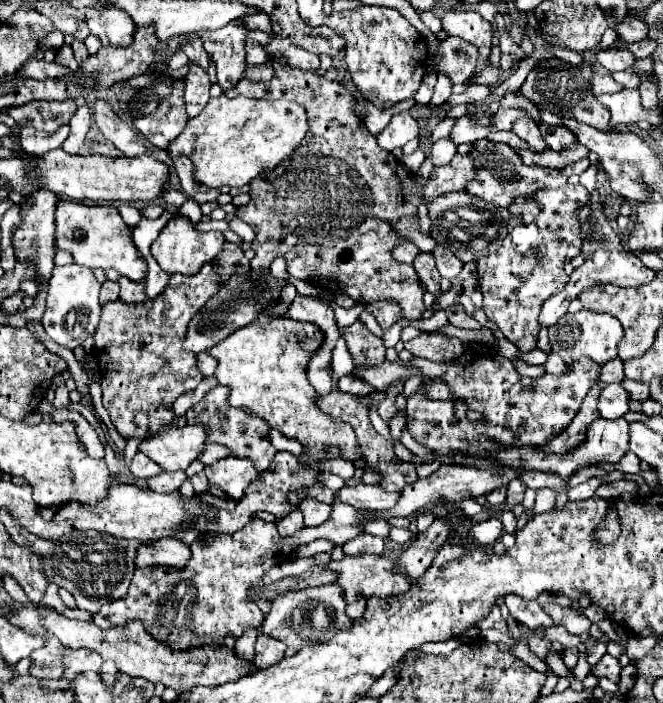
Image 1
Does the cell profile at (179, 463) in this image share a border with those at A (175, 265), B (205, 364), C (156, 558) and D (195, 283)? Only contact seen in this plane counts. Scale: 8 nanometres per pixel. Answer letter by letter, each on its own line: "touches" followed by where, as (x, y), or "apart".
A: apart
B: apart
C: apart
D: touches (159, 430)

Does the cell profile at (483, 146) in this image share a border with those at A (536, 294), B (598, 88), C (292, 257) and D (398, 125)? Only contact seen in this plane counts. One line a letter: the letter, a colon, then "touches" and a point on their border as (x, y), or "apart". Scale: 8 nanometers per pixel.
A: touches (535, 192)
B: apart
C: touches (472, 170)
D: apart

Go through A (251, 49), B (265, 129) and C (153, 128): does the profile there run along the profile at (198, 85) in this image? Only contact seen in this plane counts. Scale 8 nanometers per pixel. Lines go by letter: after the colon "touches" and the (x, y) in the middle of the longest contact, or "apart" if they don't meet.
A: apart
B: touches (198, 113)
C: touches (183, 100)

